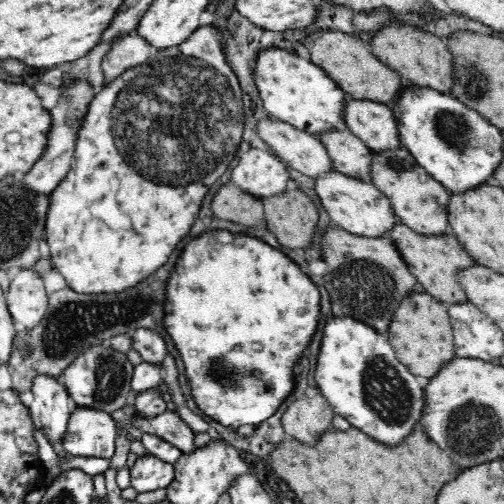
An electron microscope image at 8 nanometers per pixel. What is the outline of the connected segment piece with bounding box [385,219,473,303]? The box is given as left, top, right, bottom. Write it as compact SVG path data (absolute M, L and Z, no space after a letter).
M396 219L395 224L387 230L385 236L394 244L395 251L398 251L398 254L402 257L408 271L417 280L418 286L443 302L452 303L467 299L462 287L456 283L455 272L456 269L470 265L473 258L461 246L456 235L449 231L431 233L430 235L414 232Z

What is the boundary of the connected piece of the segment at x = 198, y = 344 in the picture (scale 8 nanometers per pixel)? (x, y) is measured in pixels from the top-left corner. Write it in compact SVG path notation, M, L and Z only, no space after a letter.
M226 228L226 230L208 230L208 232L200 234L198 238L190 240L188 246L178 256L174 272L170 272L170 280L166 284L166 296L164 296L164 308L162 308L162 328L173 342L182 361L183 374L190 385L190 396L194 399L196 407L216 422L233 428L242 424L260 424L266 418L270 418L293 390L295 385L293 367L302 354L308 353L308 344L311 342L318 324L319 300L320 295L316 285L301 272L301 268L296 266L296 261L293 258L290 260L288 255L266 243L260 237L236 234Z

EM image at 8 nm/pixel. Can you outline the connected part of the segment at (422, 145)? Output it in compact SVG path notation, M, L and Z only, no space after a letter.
M403 83L391 103L391 113L398 129L401 145L408 149L416 162L445 185L451 193L462 192L479 181L489 181L491 172L502 158L503 140L500 129L489 123L479 112L466 106L461 100L440 89Z

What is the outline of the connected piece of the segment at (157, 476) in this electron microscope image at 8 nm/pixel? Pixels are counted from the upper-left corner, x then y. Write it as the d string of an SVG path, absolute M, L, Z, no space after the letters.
M148 454L138 458L129 471L130 488L139 493L166 489L174 478L172 464Z

